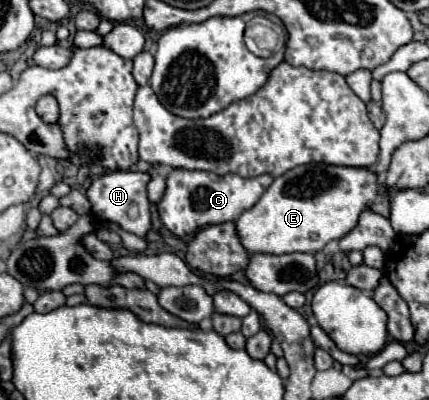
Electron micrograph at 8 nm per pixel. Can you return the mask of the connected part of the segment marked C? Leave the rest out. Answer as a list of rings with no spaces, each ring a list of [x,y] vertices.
[[[172,169],[166,177],[166,191],[158,201],[158,215],[168,231],[178,237],[194,235],[198,229],[214,223],[236,221],[242,211],[250,209],[260,195],[272,183],[270,175],[258,175],[254,179],[246,179],[234,173],[224,177],[208,171],[190,171],[190,169]]]

